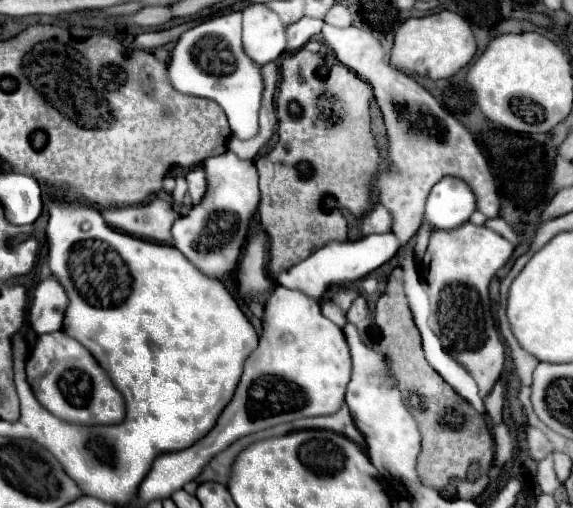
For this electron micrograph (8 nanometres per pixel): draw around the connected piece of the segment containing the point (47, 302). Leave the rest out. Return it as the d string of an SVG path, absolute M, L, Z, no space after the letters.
M54 278L44 280L34 290L34 296L28 308L30 328L38 336L60 330L66 304L68 304L68 298L66 298L64 288L60 288L60 284Z

